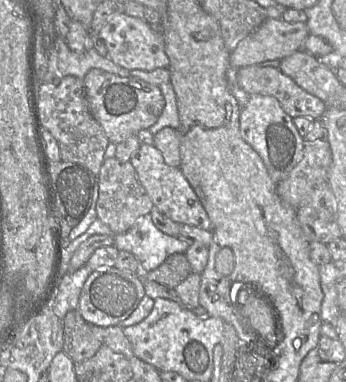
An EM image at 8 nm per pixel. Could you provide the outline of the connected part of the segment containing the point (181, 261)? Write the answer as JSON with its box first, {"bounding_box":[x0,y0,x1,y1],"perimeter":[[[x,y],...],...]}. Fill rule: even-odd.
{"bounding_box":[140,253,192,288],"perimeter":[[[174,253],[156,269],[140,273],[144,280],[152,280],[170,288],[176,287],[192,273],[191,266],[184,253]]]}

